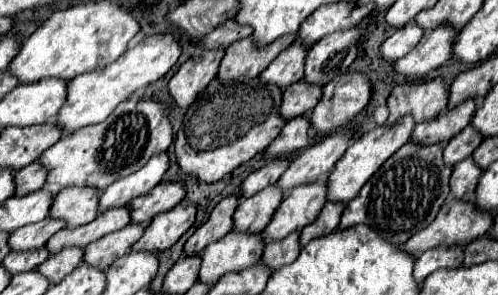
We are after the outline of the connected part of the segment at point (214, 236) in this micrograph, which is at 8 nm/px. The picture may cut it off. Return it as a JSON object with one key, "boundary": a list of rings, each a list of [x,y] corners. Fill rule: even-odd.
{"boundary":[[[236,189],[232,195],[224,197],[216,207],[214,211],[210,213],[210,219],[198,227],[194,231],[194,235],[186,241],[186,247],[184,247],[184,253],[186,255],[194,255],[194,253],[200,253],[208,243],[212,241],[218,241],[222,239],[228,231],[232,231],[232,215],[236,211],[240,203],[240,189]]]}

